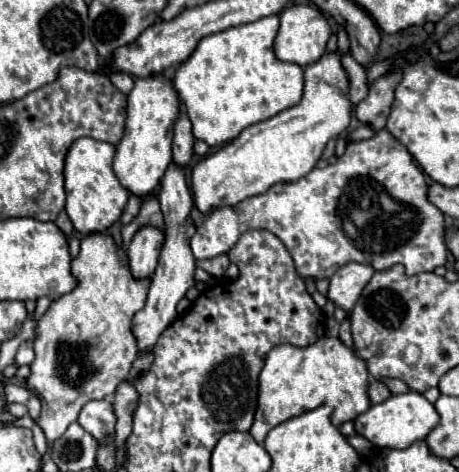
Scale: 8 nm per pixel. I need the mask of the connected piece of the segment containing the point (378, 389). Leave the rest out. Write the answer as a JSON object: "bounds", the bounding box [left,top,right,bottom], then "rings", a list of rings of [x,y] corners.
{"bounds":[368,379,390,405],"rings":[[[370,379],[370,385],[368,385],[368,397],[370,397],[370,403],[376,405],[376,403],[382,403],[390,397],[390,391],[384,383],[376,381],[376,379]]]}

